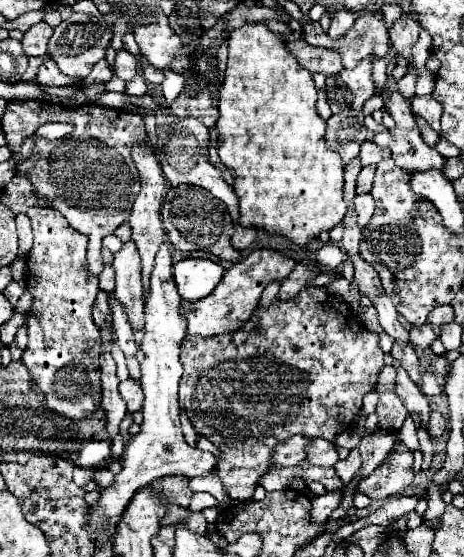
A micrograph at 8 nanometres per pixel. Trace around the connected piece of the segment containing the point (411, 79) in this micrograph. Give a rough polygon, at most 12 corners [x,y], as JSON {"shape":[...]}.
{"shape":[[414,67],[398,81],[402,95],[410,99],[414,95],[418,73]]}

